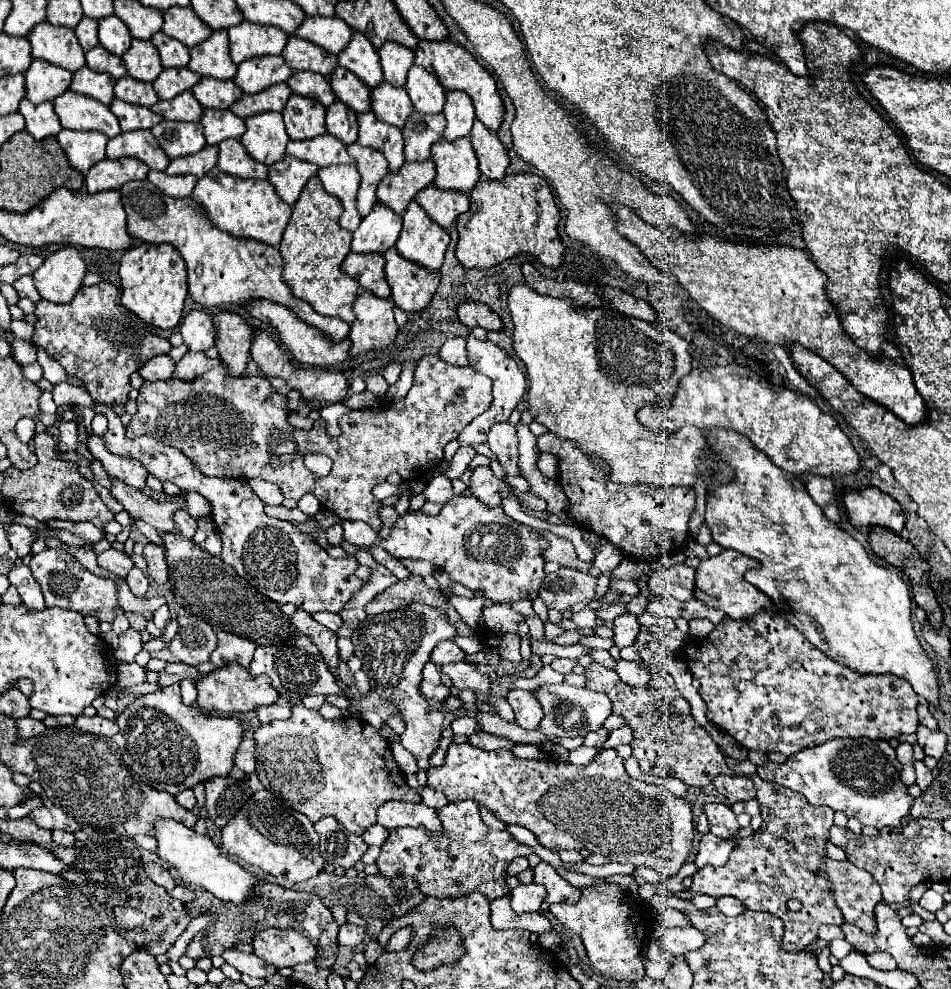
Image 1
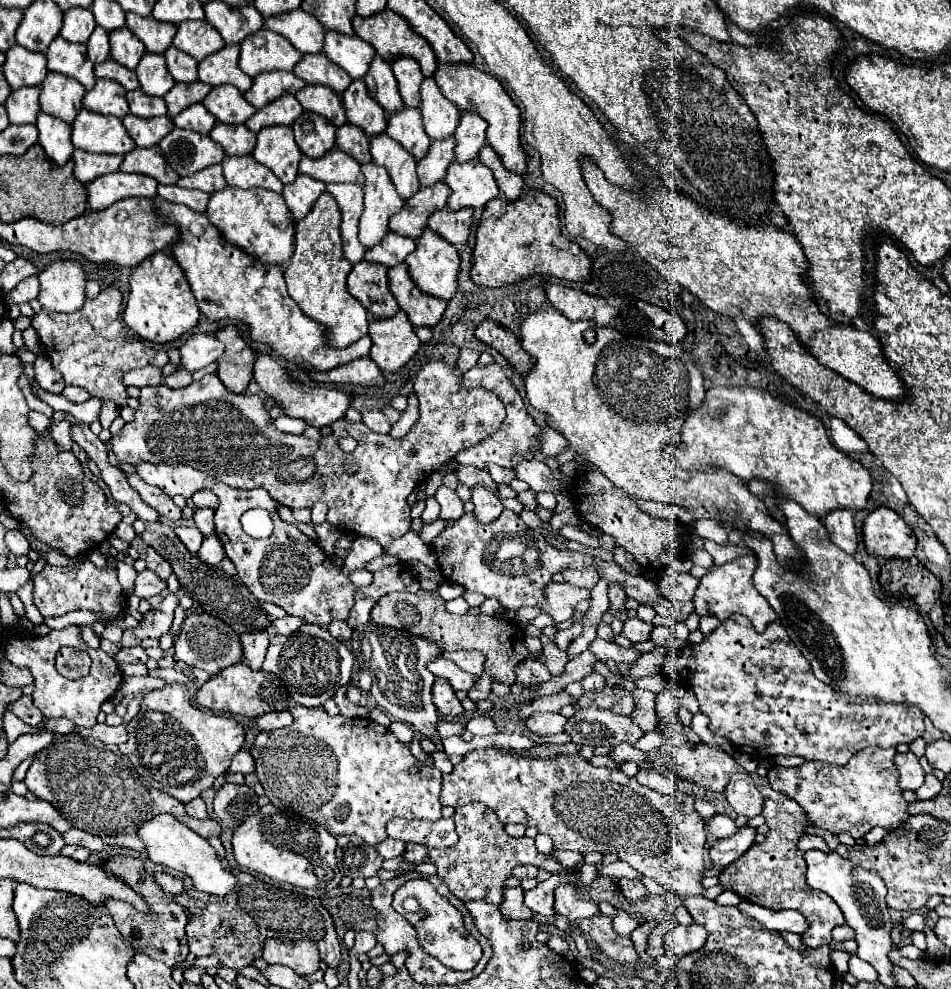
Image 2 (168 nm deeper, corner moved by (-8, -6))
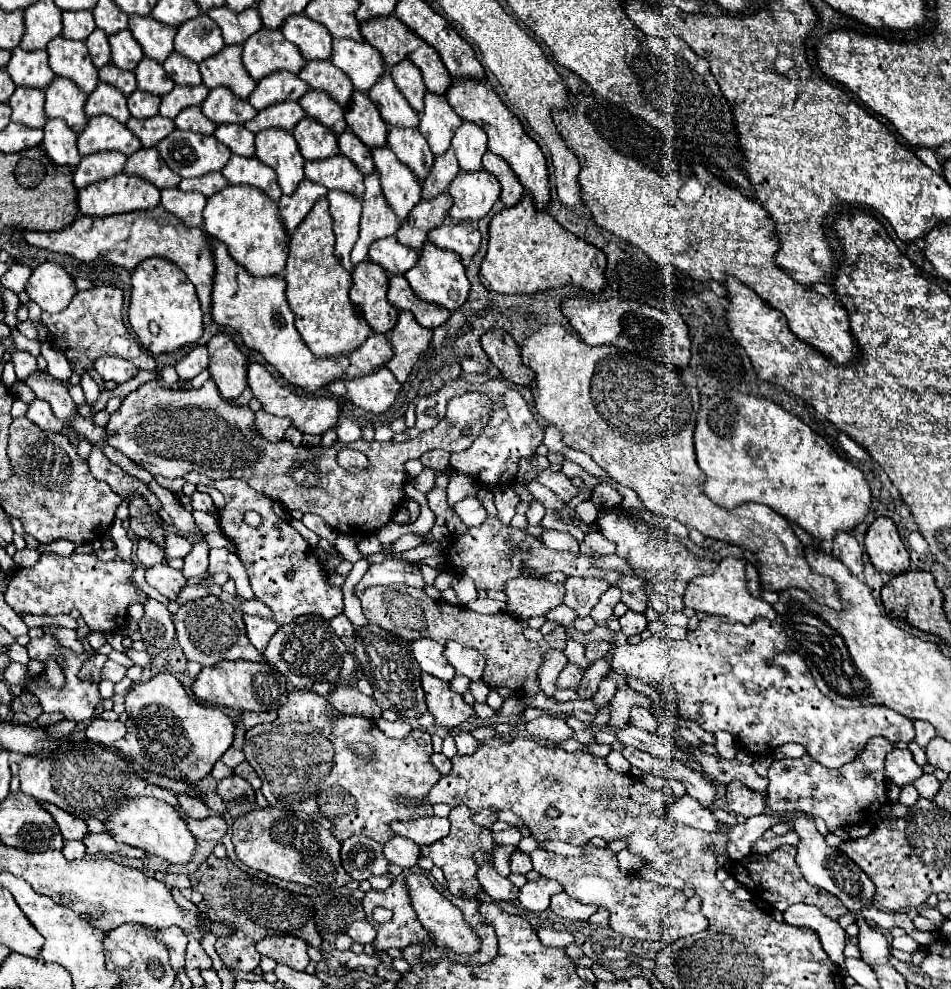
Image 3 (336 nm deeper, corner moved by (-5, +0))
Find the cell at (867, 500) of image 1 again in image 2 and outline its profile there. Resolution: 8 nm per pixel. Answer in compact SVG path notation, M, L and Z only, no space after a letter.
M878 508L864 520L864 546L870 556L908 560L916 550L910 526L890 508Z

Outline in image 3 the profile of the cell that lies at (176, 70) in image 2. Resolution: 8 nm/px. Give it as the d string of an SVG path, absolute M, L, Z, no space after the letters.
M171 52L167 56L167 60L163 62L163 68L165 68L165 72L169 74L169 78L175 84L183 84L183 86L197 86L197 84L201 84L199 66L193 60L189 60L185 56L179 56L177 52Z

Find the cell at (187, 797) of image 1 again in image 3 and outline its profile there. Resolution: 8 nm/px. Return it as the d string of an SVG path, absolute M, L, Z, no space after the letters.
M179 794L177 800L179 800L181 808L185 810L185 814L187 814L189 818L207 818L207 816L213 814L213 810L207 808L205 802L203 802L201 798L197 798L197 796L187 796L187 794L181 796L181 794Z

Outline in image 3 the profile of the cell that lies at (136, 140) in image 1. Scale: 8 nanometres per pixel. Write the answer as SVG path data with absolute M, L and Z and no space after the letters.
M141 148L137 154L131 154L123 168L127 174L135 174L151 184L155 184L159 190L163 188L175 188L181 180L179 174L169 170L165 162L161 162L161 156L157 148Z

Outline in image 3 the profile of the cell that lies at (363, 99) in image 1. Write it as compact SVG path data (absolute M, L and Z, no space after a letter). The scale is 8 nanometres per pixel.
M353 90L351 100L345 106L345 120L353 134L369 148L377 148L387 142L387 124L379 116L377 106L371 102L371 98L367 98L367 94Z

